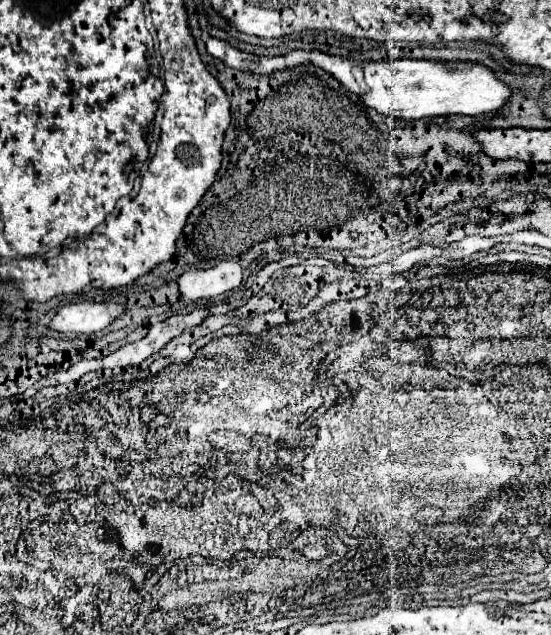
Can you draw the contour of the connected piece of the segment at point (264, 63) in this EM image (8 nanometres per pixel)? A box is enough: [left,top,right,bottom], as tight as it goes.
[208,37,514,119]

